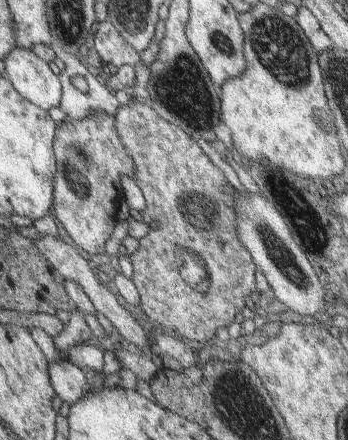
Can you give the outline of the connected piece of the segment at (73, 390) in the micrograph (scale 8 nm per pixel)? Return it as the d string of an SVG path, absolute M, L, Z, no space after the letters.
M62 359L49 363L49 373L55 391L68 403L81 399L90 390L90 375L71 360Z

